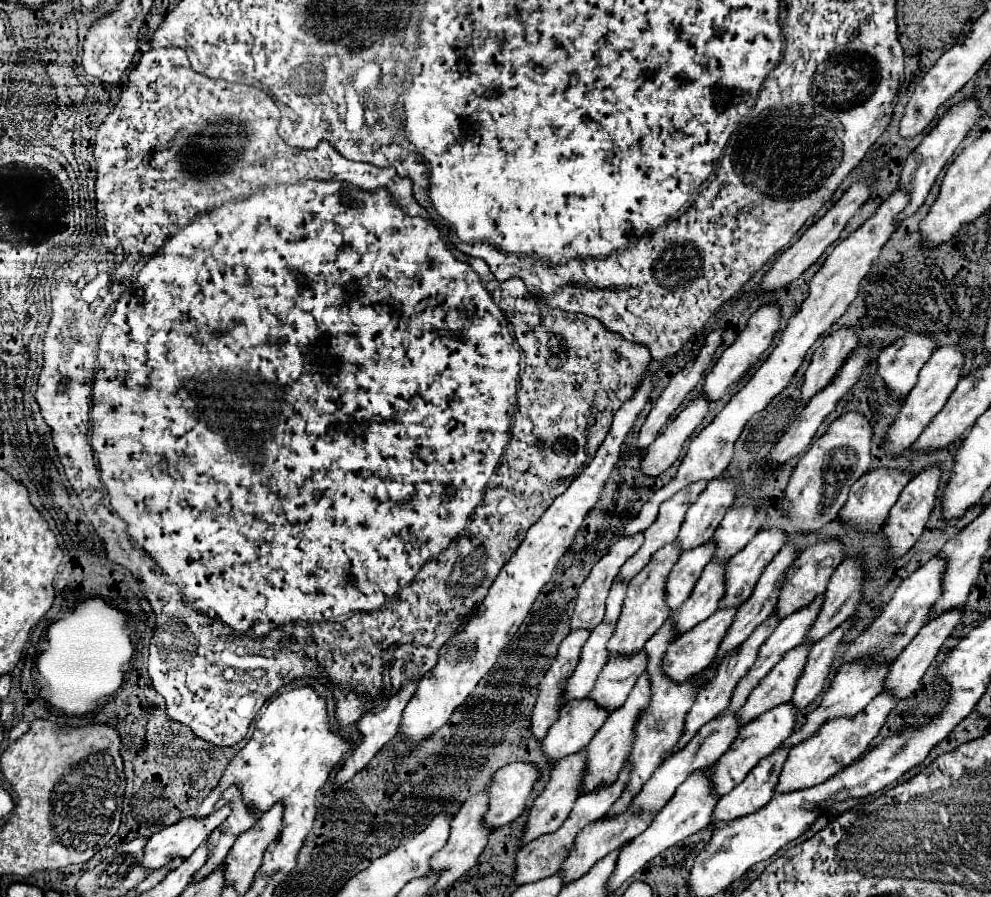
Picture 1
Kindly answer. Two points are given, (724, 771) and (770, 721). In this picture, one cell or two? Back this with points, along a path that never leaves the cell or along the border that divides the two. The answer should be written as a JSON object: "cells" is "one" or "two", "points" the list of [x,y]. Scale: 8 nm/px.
{"cells":"one","points":[[724,770],[757,741]]}

